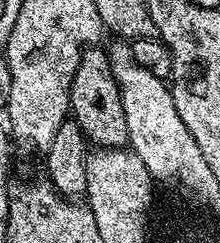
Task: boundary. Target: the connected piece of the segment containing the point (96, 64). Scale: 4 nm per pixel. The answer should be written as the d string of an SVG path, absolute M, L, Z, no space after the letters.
M100 48L84 49L83 59L79 61L77 72L71 81L71 105L74 119L82 128L84 135L92 143L95 142L99 148L123 148L128 145L127 125L125 124L125 112L123 111L123 94L119 91L119 82L115 78L115 71L112 69L112 59L107 59L107 54Z

